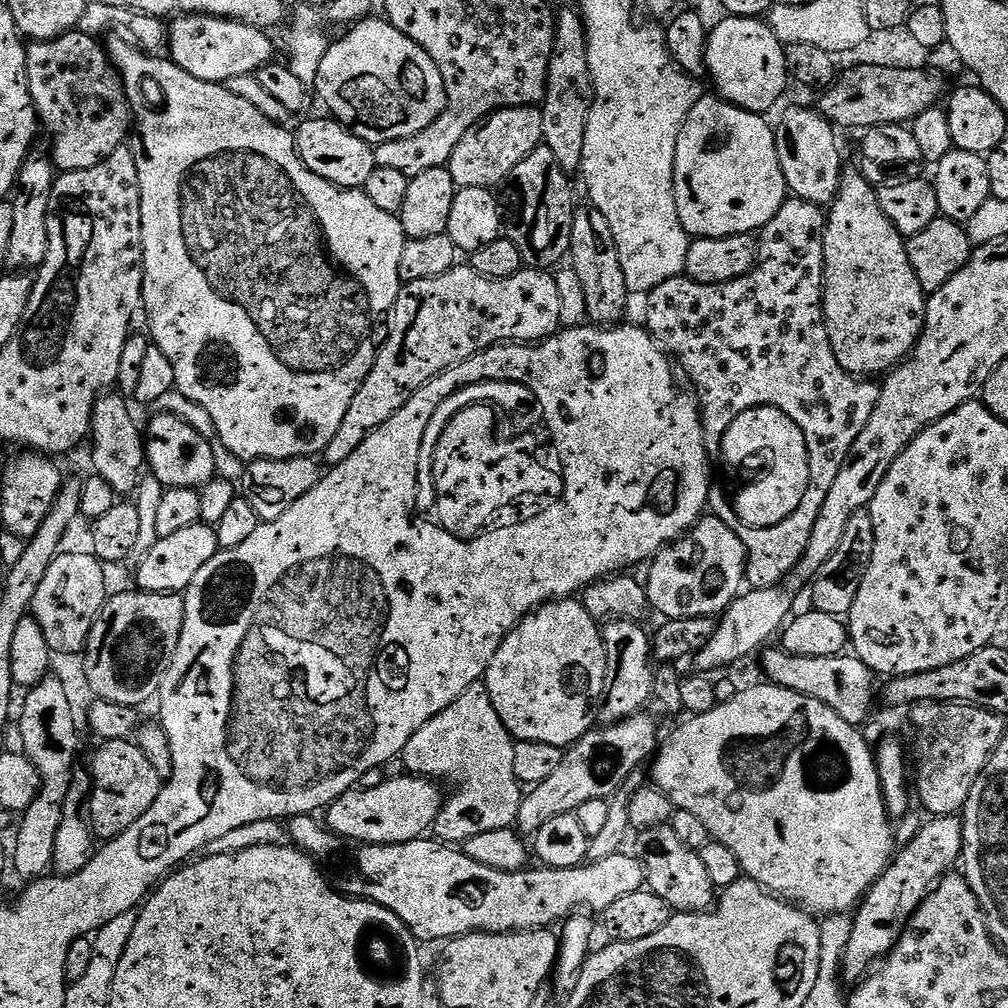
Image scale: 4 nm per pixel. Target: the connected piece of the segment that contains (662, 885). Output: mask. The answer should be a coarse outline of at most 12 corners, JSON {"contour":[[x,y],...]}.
{"contour":[[671,823],[643,829],[647,891],[676,912],[713,907],[699,852]]}

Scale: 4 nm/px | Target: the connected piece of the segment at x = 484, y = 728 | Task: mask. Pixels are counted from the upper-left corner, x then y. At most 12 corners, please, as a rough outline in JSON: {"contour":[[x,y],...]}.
{"contour":[[483,683],[406,742],[456,846],[516,824],[514,737]]}

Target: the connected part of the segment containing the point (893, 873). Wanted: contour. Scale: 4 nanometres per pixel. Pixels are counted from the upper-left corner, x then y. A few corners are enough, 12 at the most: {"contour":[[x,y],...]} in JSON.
{"contour":[[959,815],[915,829],[854,912],[842,976],[891,952],[964,851]]}

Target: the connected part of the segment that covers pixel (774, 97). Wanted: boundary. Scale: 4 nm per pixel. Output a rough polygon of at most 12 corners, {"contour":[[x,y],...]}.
{"contour":[[763,19],[711,25],[703,67],[715,95],[768,114],[790,77]]}

